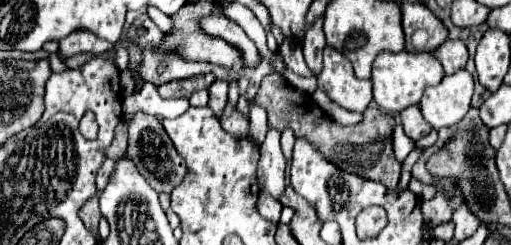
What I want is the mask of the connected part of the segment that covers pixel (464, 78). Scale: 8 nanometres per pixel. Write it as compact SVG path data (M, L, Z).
M459 70L451 76L445 76L441 84L427 88L419 108L423 118L435 128L457 126L471 108L473 98L473 76L467 70Z

